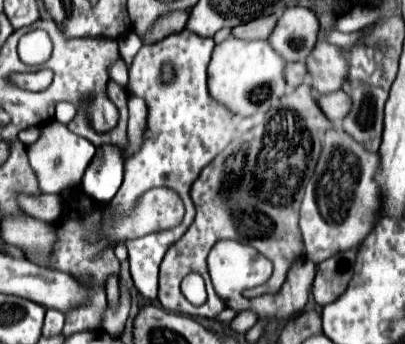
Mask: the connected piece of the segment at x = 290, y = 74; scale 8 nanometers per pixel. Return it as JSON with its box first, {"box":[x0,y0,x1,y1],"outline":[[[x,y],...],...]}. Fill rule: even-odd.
{"box":[284,63,306,87],"outline":[[[286,63],[284,77],[288,87],[298,87],[306,79],[306,65],[304,63]]]}

